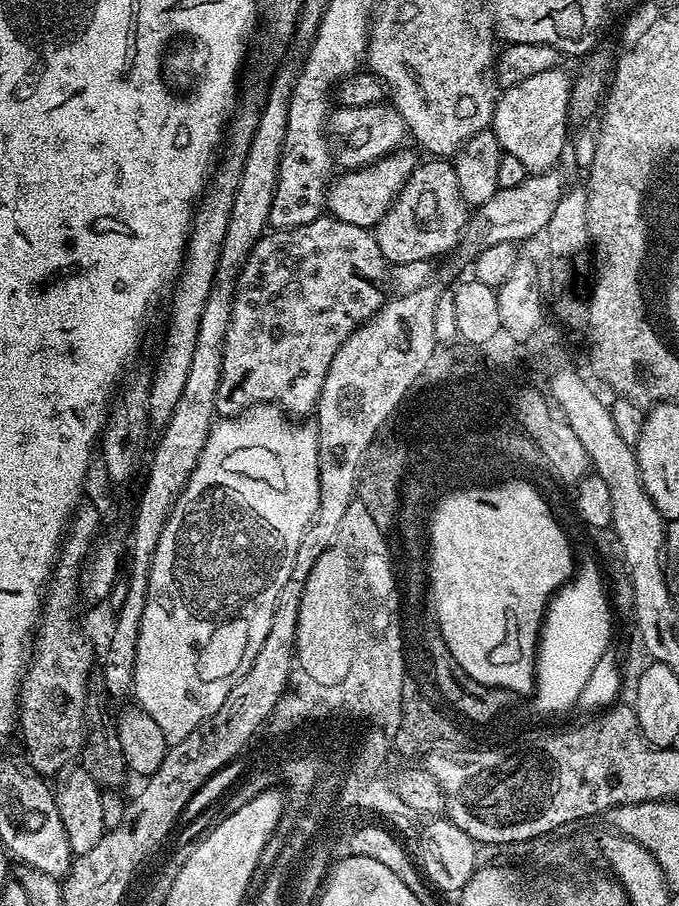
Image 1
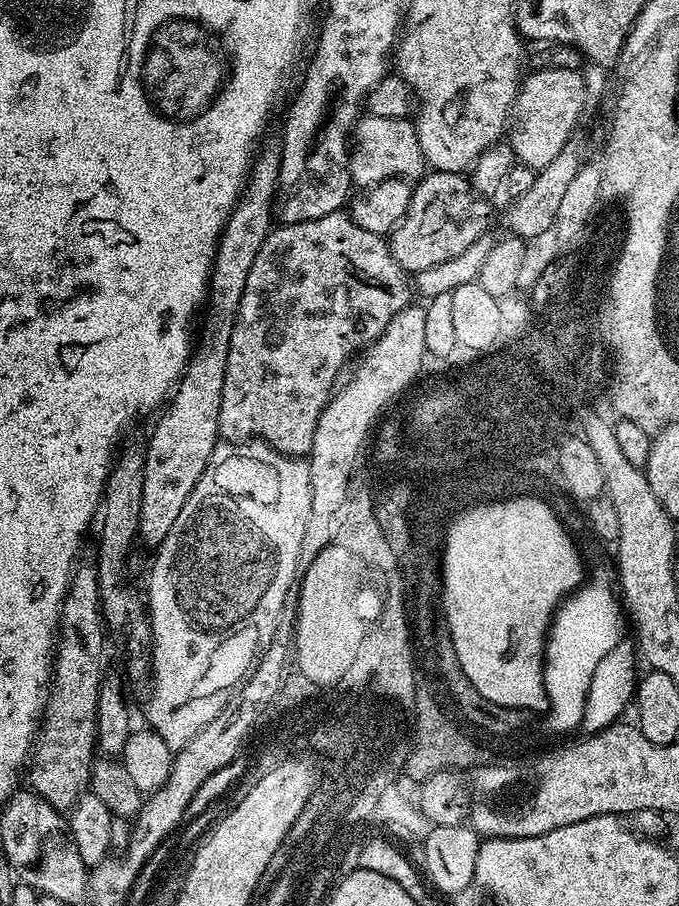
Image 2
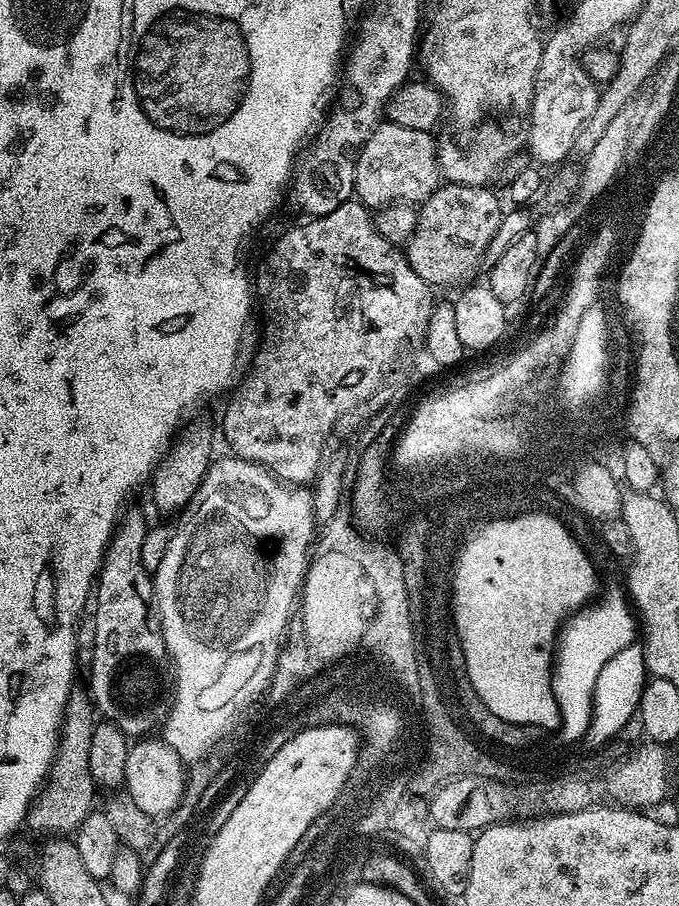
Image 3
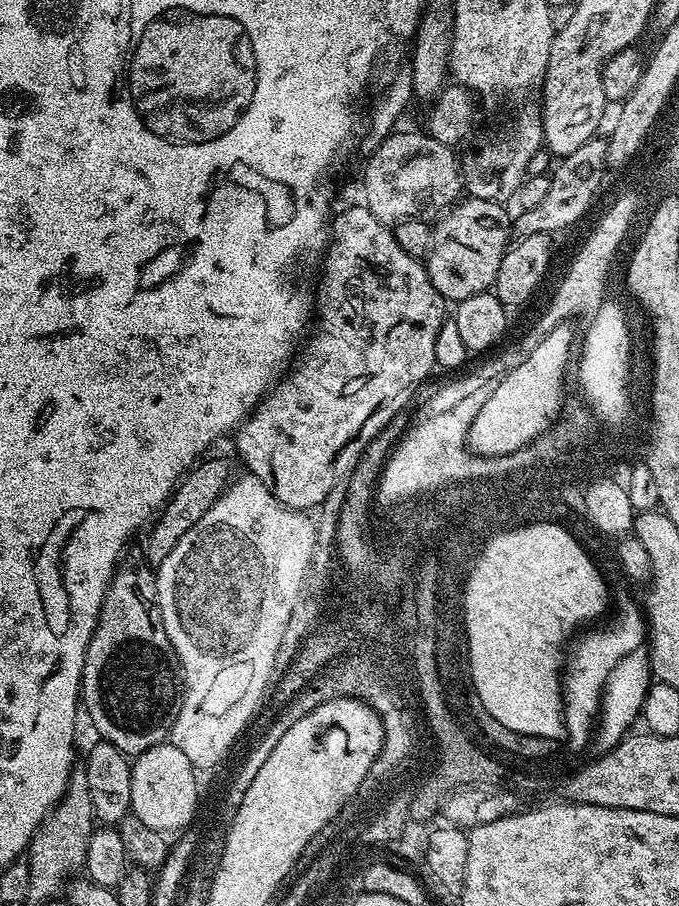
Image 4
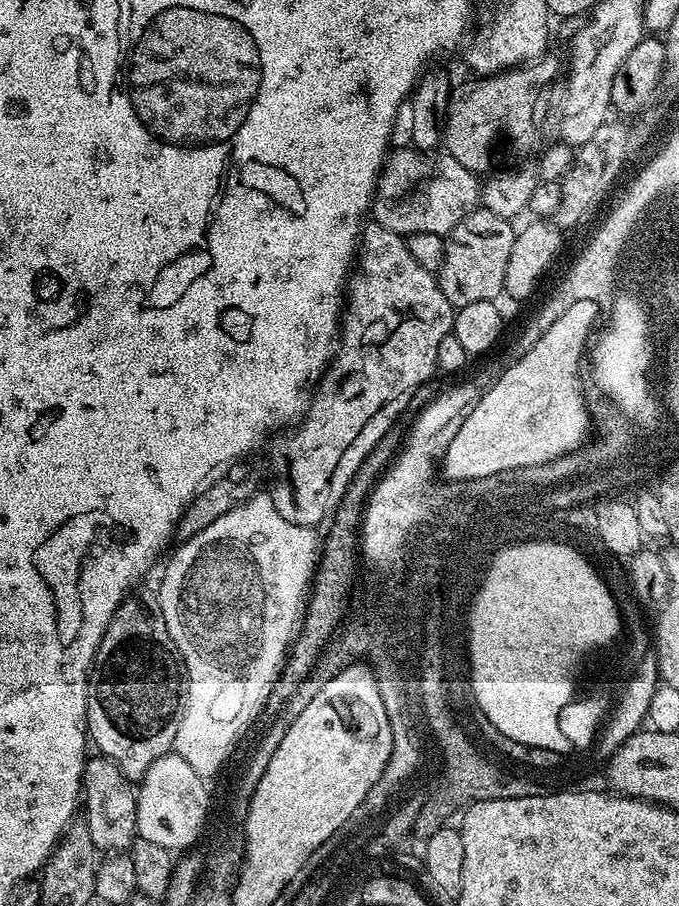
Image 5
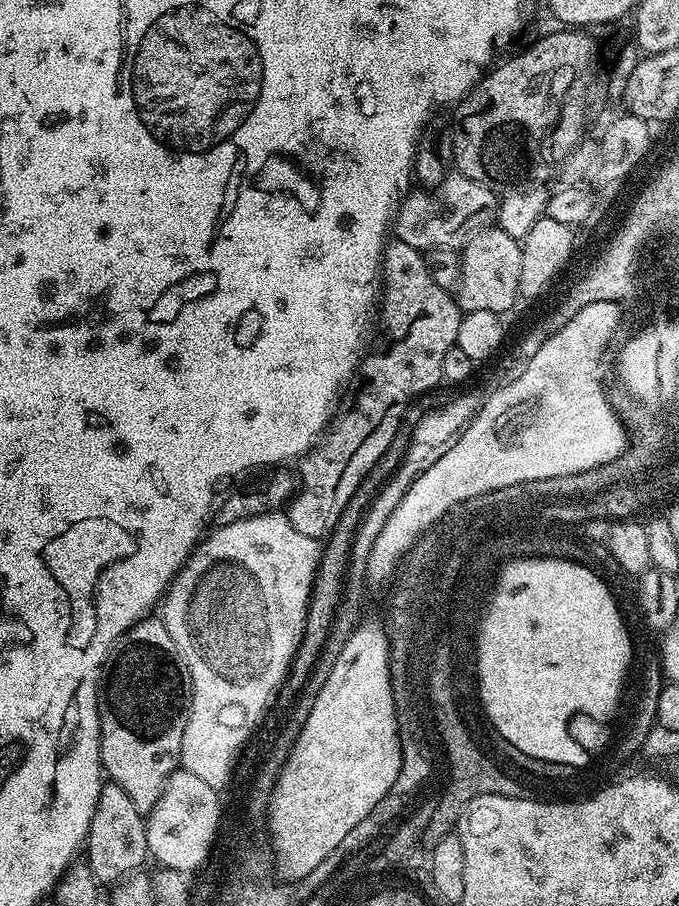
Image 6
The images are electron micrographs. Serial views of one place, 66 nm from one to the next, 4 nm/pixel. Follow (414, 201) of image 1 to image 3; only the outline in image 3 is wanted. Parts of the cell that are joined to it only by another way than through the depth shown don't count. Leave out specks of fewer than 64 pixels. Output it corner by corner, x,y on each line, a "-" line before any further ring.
441,183
436,193
419,205
416,217
416,229
406,245
408,264
414,266
414,274
422,278
429,286
436,284
456,284
459,280
467,281
475,268
481,267
484,251
494,234
498,233
499,224
505,216
505,209
500,209
500,200
492,193
491,187
462,186
461,184

